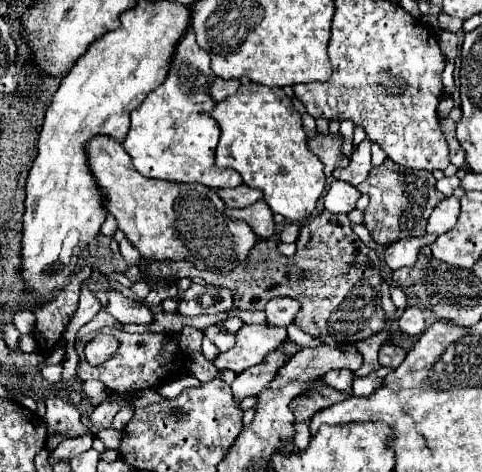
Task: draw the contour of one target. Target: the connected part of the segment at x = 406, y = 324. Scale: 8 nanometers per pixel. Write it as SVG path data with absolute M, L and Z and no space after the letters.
M408 307L398 320L400 332L414 336L425 330L425 321L422 311L416 307Z

